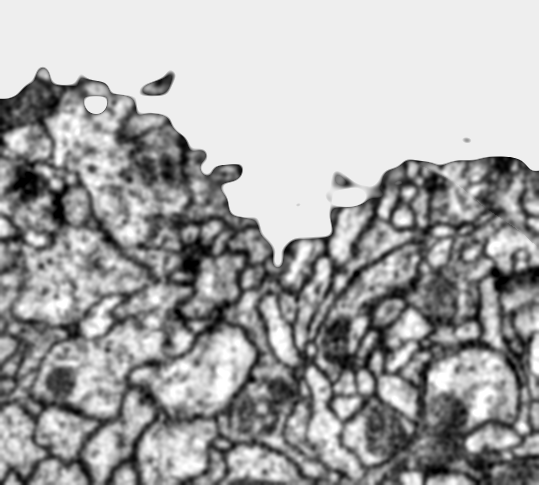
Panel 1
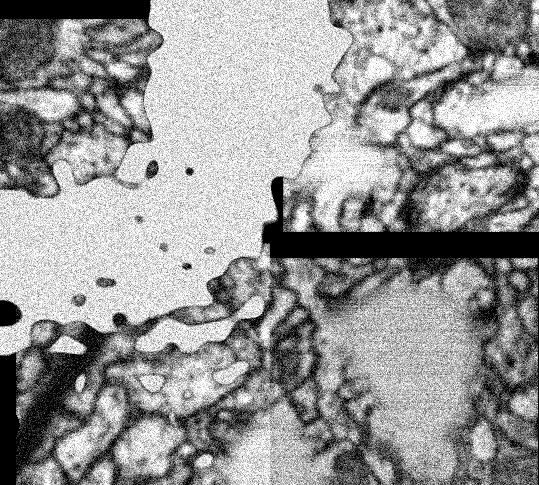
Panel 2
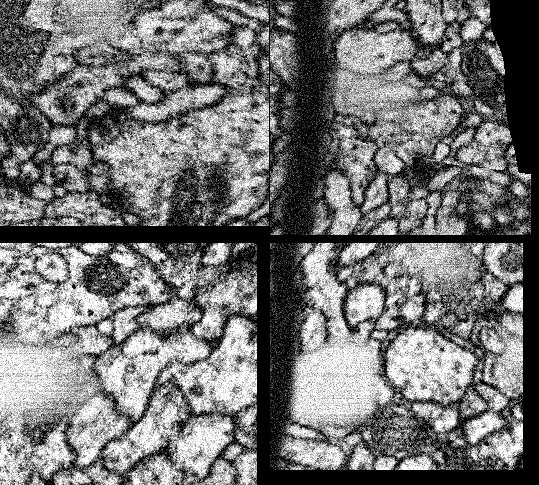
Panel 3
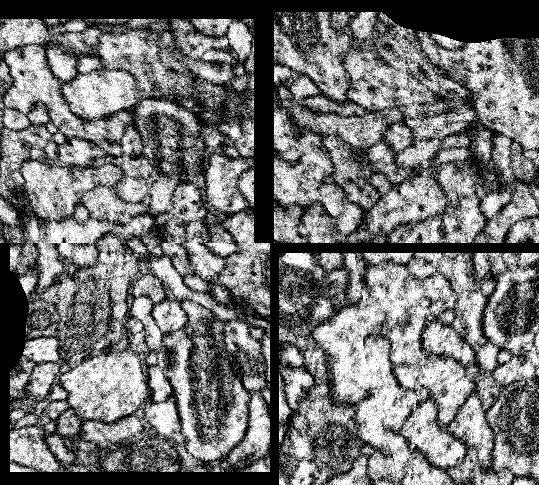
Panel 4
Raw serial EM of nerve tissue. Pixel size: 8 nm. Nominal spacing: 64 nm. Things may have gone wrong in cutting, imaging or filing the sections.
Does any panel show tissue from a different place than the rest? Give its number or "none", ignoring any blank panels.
none

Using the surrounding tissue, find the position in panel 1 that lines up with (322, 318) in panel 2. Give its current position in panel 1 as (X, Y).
(359, 289)

